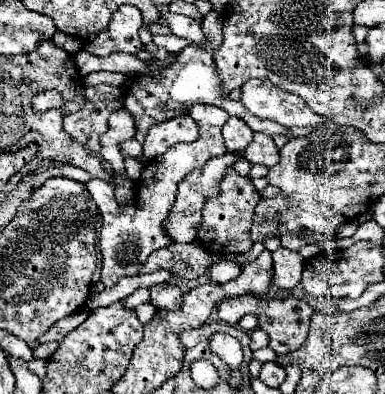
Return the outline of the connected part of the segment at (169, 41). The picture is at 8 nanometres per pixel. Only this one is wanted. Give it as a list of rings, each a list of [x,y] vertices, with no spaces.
[[[169,34],[169,36],[153,36],[153,42],[155,42],[157,46],[167,48],[167,52],[171,52],[171,54],[175,54],[175,52],[179,52],[181,48],[185,48],[185,46],[191,44],[189,40],[177,38],[177,36],[173,36],[173,34]]]

